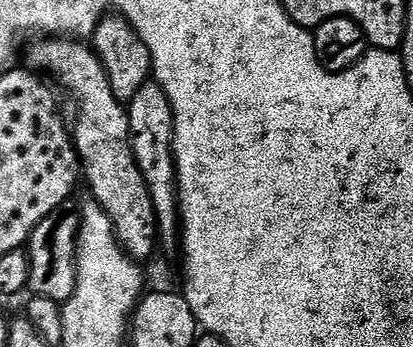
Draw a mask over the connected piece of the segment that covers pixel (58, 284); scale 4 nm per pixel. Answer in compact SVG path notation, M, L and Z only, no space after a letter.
M69 200L54 208L54 212L50 212L50 216L34 228L32 237L26 243L30 262L28 290L61 304L70 300L76 287L76 237L80 231L81 207L74 203Z

